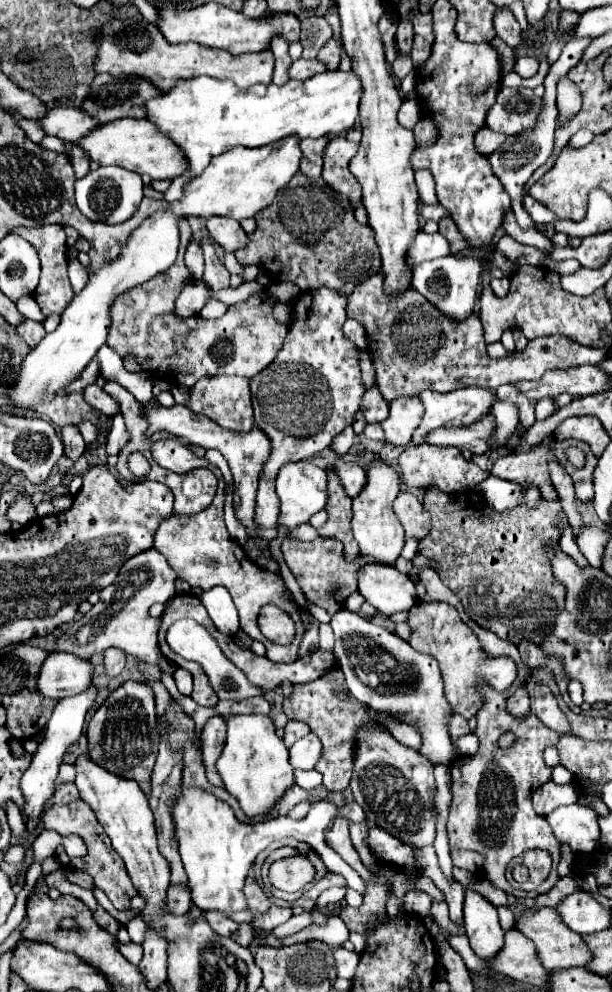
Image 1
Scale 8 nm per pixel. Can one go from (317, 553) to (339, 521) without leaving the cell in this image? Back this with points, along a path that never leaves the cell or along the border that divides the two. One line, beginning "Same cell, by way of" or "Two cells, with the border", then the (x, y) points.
Two cells, with the border (320, 537), (336, 538), (337, 540), (340, 540), (344, 544), (344, 555), (348, 561), (355, 560), (355, 558), (358, 558), (360, 556), (360, 553)

